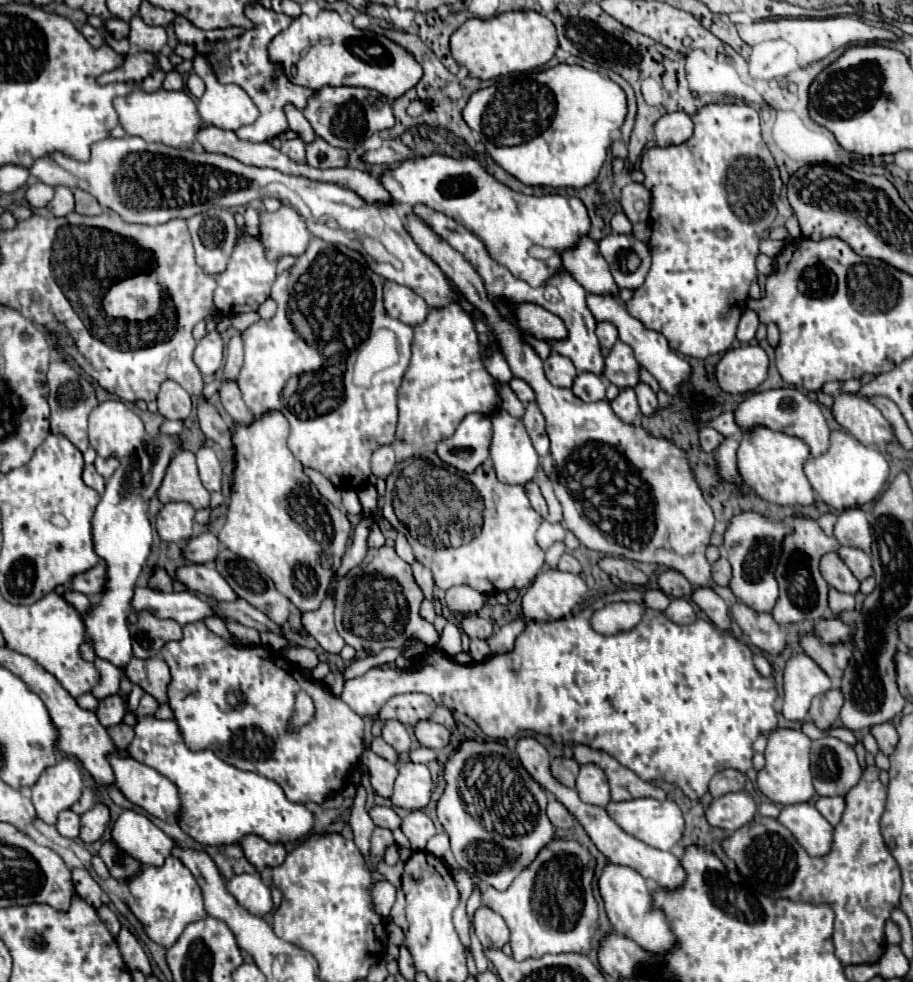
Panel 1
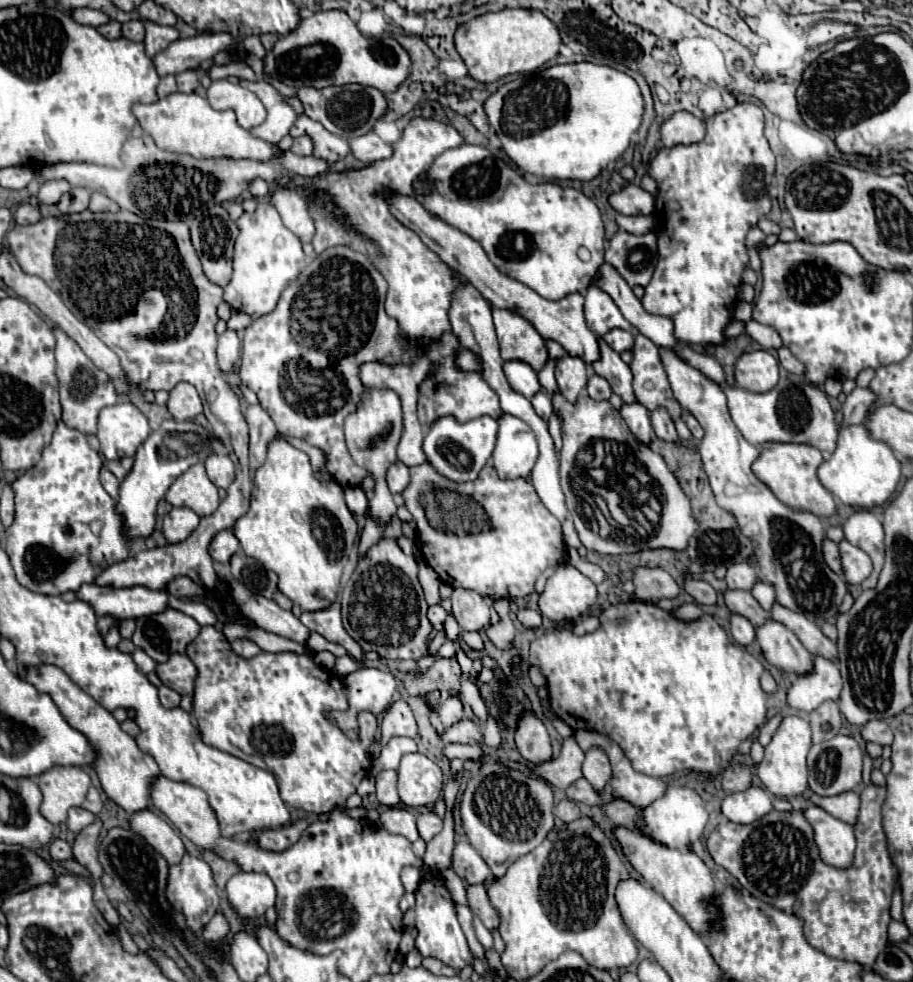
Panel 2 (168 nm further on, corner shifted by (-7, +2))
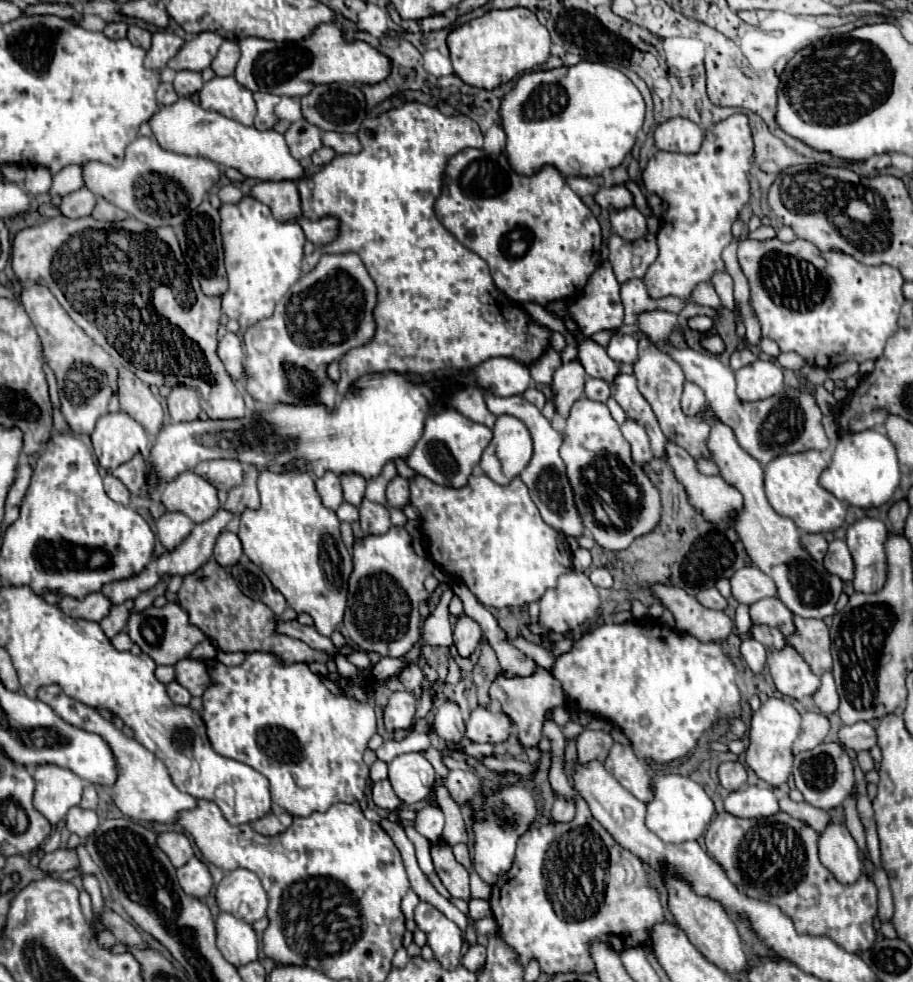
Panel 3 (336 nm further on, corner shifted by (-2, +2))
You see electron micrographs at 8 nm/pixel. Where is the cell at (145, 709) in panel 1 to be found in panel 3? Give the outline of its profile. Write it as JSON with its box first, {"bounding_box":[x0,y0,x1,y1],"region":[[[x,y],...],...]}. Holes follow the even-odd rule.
{"bounding_box":[166,681,190,705],"region":[[[172,681],[172,683],[166,685],[166,693],[168,693],[168,697],[170,697],[176,705],[188,705],[188,701],[190,701],[190,693],[188,693],[182,685],[178,685],[176,681]]]}

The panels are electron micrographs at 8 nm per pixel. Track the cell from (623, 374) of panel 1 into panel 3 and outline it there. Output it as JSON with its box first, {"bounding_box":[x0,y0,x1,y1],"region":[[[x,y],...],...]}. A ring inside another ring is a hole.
{"bounding_box":[634,337,710,459],"region":[[[646,337],[638,339],[638,359],[634,363],[634,377],[638,381],[638,391],[644,395],[644,399],[650,403],[662,433],[668,439],[674,439],[680,447],[684,447],[694,459],[698,457],[710,457],[706,449],[706,435],[710,433],[710,427],[704,423],[704,417],[694,415],[688,417],[680,409],[680,397],[682,397],[682,385],[684,385],[684,373],[666,353],[658,351],[654,343],[650,343]]]}

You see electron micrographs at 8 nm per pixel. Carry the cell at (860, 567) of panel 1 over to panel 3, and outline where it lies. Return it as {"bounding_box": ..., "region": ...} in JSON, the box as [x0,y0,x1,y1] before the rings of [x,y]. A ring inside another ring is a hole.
{"bounding_box":[824,539,854,581],"region":[[[834,539],[828,545],[824,567],[830,573],[838,575],[842,581],[852,581],[854,579],[854,561],[852,561],[852,555],[850,555],[850,551],[848,551],[848,547],[842,539]]]}

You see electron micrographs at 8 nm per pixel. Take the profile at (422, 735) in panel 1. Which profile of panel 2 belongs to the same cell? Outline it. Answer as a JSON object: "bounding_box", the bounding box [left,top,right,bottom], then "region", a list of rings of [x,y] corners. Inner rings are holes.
{"bounding_box":[443,719,483,743],"region":[[[463,719],[459,723],[455,723],[453,727],[449,727],[443,737],[445,743],[483,743],[483,727],[479,721],[471,721],[471,719]]]}

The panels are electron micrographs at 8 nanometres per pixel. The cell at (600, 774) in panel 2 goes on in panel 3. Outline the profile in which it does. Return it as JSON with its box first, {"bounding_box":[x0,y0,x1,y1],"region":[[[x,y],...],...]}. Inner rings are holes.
{"bounding_box":[576,729,614,763],"region":[[[584,729],[584,733],[576,739],[578,747],[578,763],[590,763],[590,761],[600,761],[604,763],[614,739],[604,733],[604,731],[590,731]]]}

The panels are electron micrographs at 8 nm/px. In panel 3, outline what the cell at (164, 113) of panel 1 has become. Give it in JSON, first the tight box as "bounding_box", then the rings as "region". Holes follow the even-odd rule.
{"bounding_box":[148,97,302,181],"region":[[[180,97],[172,105],[160,107],[148,121],[156,141],[174,153],[204,157],[222,167],[234,167],[242,175],[260,181],[296,181],[302,177],[302,165],[290,155],[284,135],[278,131],[256,131],[254,127],[246,127],[234,119],[224,117],[218,111],[206,111],[188,97]]]}

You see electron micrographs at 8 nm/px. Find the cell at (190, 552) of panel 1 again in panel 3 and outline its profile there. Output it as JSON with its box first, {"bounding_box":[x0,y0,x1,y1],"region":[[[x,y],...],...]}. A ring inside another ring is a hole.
{"bounding_box":[214,531,242,567],"region":[[[222,531],[222,535],[216,539],[214,559],[222,567],[232,567],[234,563],[238,563],[240,555],[242,555],[242,543],[240,543],[238,535],[230,533],[230,531]]]}

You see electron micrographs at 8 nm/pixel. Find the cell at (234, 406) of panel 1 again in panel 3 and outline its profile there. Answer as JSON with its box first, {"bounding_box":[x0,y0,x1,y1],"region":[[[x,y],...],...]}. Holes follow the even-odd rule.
{"bounding_box":[224,465,260,515],"region":[[[244,465],[244,481],[242,481],[242,485],[234,487],[228,493],[228,501],[224,503],[224,507],[228,511],[240,515],[244,509],[254,509],[254,507],[260,505],[258,491],[256,491],[256,475],[258,475],[256,465]]]}

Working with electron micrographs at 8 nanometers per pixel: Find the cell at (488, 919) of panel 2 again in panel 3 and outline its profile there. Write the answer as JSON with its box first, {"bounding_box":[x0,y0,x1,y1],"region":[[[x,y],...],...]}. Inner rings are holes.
{"bounding_box":[430,843,472,901],"region":[[[434,843],[430,853],[432,853],[434,869],[436,869],[438,877],[442,879],[444,887],[450,891],[450,895],[456,899],[470,901],[472,895],[470,895],[468,871],[454,859],[452,847],[448,843]]]}

